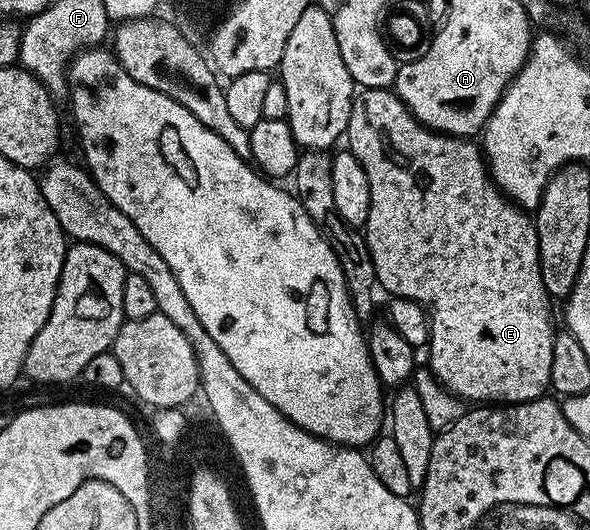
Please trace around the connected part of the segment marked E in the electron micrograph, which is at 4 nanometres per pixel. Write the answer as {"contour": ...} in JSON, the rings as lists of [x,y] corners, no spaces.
{"contour":[[[368,87],[359,90],[350,107],[350,120],[346,126],[345,142],[348,149],[364,165],[364,173],[368,173],[370,186],[370,208],[368,221],[364,228],[366,248],[370,251],[372,265],[376,269],[378,287],[387,291],[387,296],[400,299],[411,299],[426,308],[430,320],[430,361],[428,367],[434,378],[454,396],[462,401],[471,399],[474,405],[513,405],[543,398],[550,386],[552,373],[552,345],[556,334],[556,326],[550,320],[552,300],[544,289],[544,281],[540,277],[540,257],[538,256],[538,234],[534,228],[534,220],[517,203],[506,198],[490,178],[487,160],[477,142],[470,137],[444,135],[441,131],[432,131],[425,127],[413,113],[400,101],[393,90],[385,87]]]}

